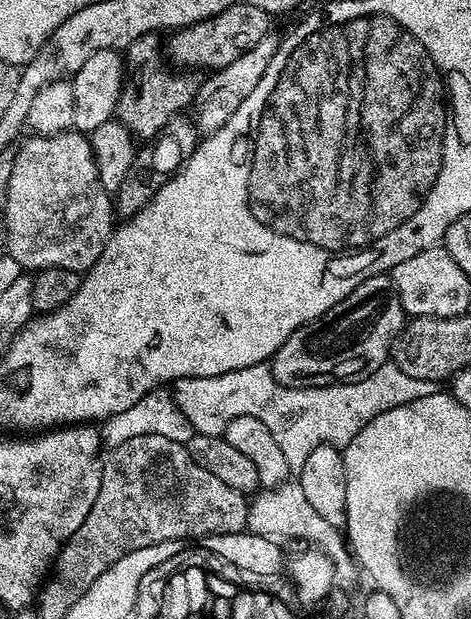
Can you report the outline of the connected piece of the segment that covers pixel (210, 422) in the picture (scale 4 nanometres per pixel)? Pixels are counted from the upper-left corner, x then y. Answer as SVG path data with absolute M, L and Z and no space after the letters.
M394 362L382 364L364 380L352 384L330 384L320 388L287 388L278 384L267 364L245 366L229 374L198 376L176 380L173 395L181 414L189 418L192 429L201 436L222 436L233 418L252 416L257 418L277 438L281 454L285 454L287 471L297 474L305 466L305 458L319 444L345 446L377 414L405 406L405 402L417 402L417 398L429 398L437 391L436 381L413 378L405 374Z

